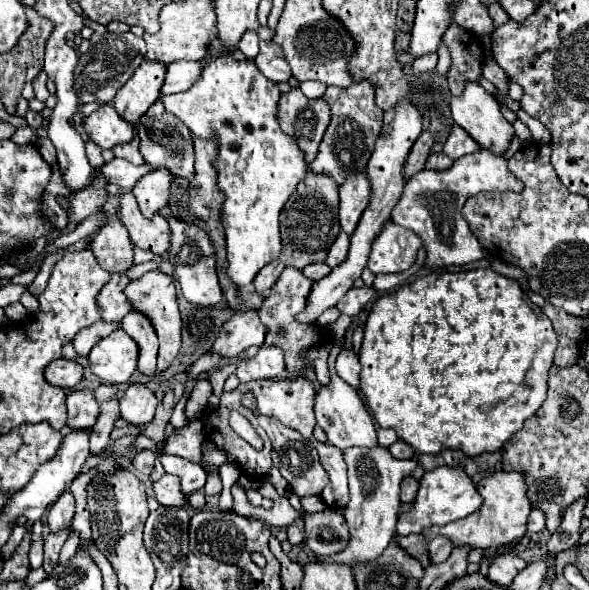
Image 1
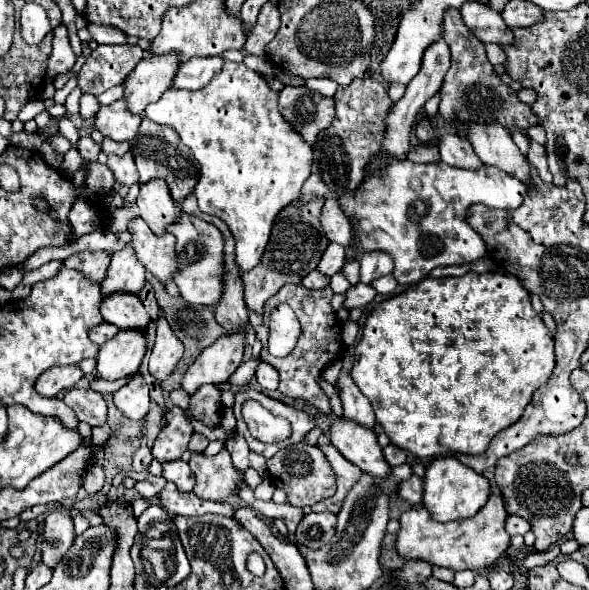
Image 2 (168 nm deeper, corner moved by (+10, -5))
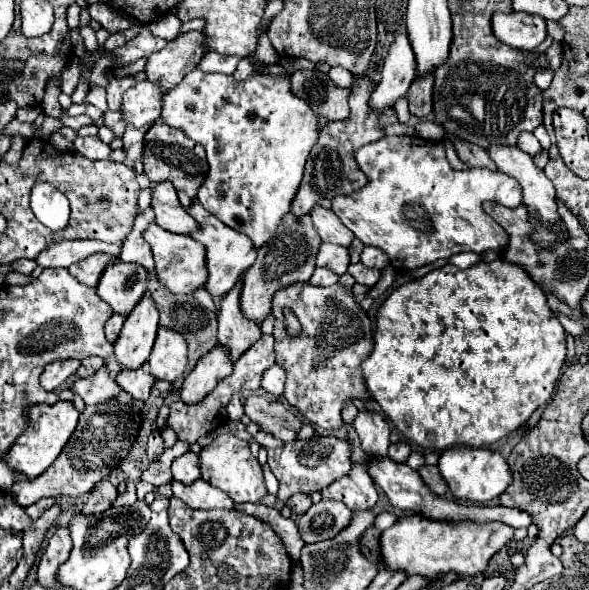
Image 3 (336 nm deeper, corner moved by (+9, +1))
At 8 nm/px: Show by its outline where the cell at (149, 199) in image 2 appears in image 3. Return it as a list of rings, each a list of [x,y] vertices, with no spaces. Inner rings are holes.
[[[162,181],[152,187],[152,211],[156,213],[156,223],[170,233],[192,233],[196,221],[182,209],[174,185],[170,181]]]

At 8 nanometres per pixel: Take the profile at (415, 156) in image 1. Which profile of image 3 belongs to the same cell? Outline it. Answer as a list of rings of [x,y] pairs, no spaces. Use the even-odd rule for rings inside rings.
[[[432,75],[424,79],[416,79],[408,91],[410,99],[410,113],[424,119],[432,113],[432,89],[434,89],[434,79]]]

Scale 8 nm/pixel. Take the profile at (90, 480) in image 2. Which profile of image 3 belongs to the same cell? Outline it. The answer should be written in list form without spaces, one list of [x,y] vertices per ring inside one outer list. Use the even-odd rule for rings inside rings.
[[[108,479],[106,481],[100,481],[100,485],[90,491],[90,495],[88,495],[82,511],[86,515],[102,513],[106,507],[110,507],[110,503],[116,499],[116,495],[118,495],[118,491],[116,491],[116,487]]]

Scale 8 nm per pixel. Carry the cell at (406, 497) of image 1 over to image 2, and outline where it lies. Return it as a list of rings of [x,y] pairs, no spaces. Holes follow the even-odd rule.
[[[411,475],[411,479],[403,481],[401,489],[399,489],[399,497],[403,497],[405,501],[409,501],[413,505],[421,503],[421,499],[423,499],[423,477]]]

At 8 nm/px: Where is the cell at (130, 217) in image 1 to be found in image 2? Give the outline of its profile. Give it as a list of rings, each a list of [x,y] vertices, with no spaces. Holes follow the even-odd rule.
[[[137,217],[129,225],[129,231],[133,235],[131,247],[135,249],[137,259],[145,265],[149,273],[153,273],[163,285],[167,285],[167,281],[171,281],[173,275],[179,271],[173,235],[155,235],[141,217]]]

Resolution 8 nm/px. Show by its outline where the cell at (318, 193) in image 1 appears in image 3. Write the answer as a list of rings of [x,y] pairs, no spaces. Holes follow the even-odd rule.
[[[286,213],[282,217],[274,237],[258,249],[258,257],[256,257],[254,265],[244,273],[242,309],[244,309],[246,317],[252,317],[254,321],[264,321],[270,313],[270,297],[278,289],[282,289],[290,283],[308,281],[314,273],[314,261],[316,261],[320,243],[322,243],[322,239],[318,237],[310,215],[296,217],[294,213]]]

